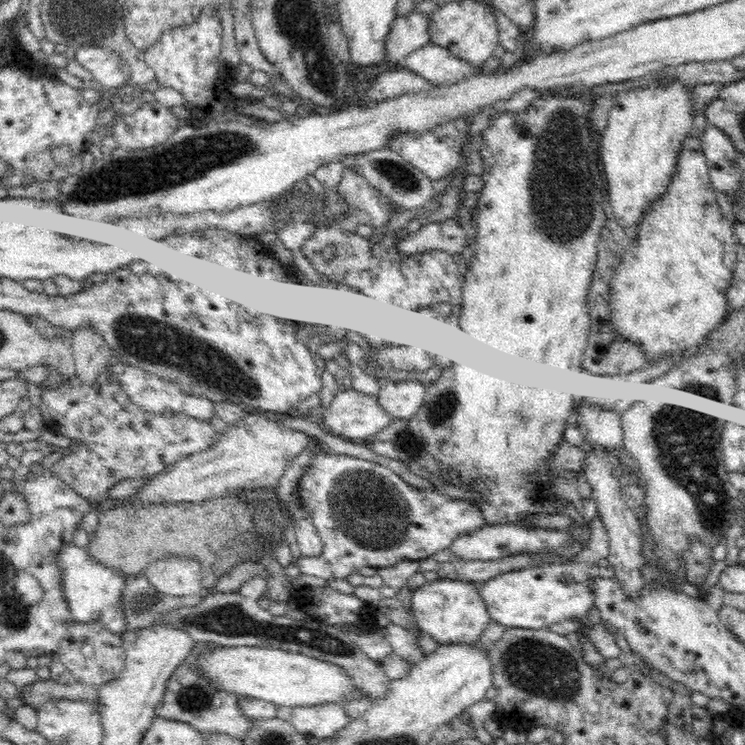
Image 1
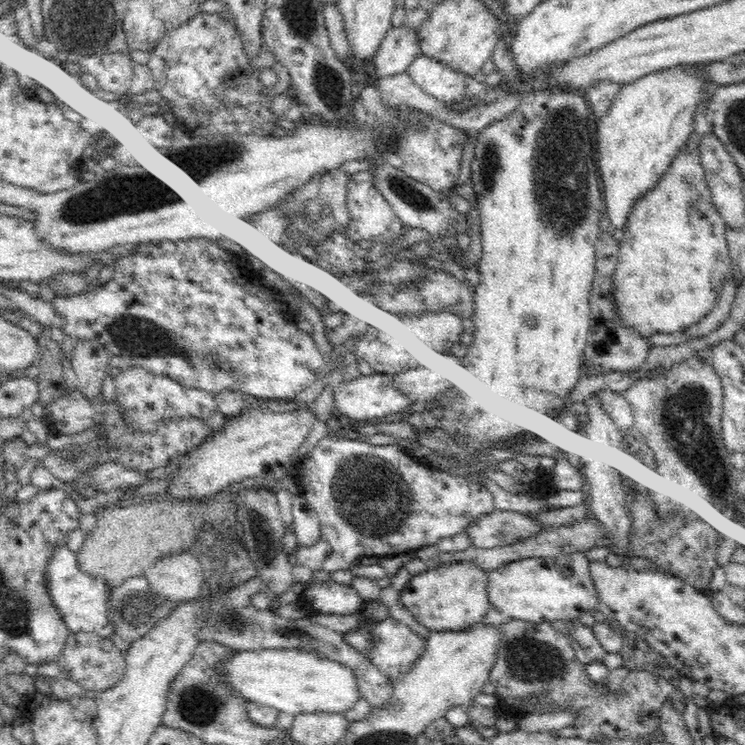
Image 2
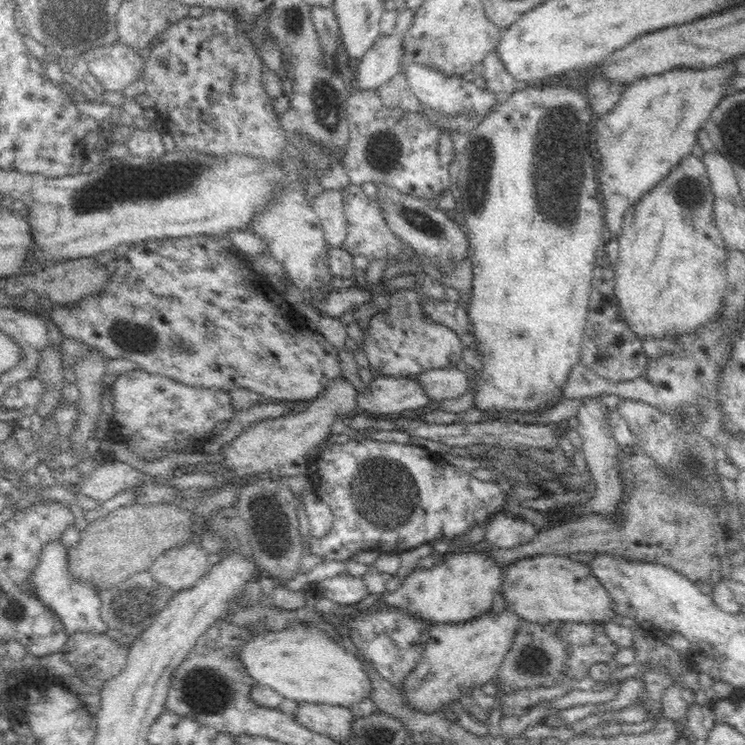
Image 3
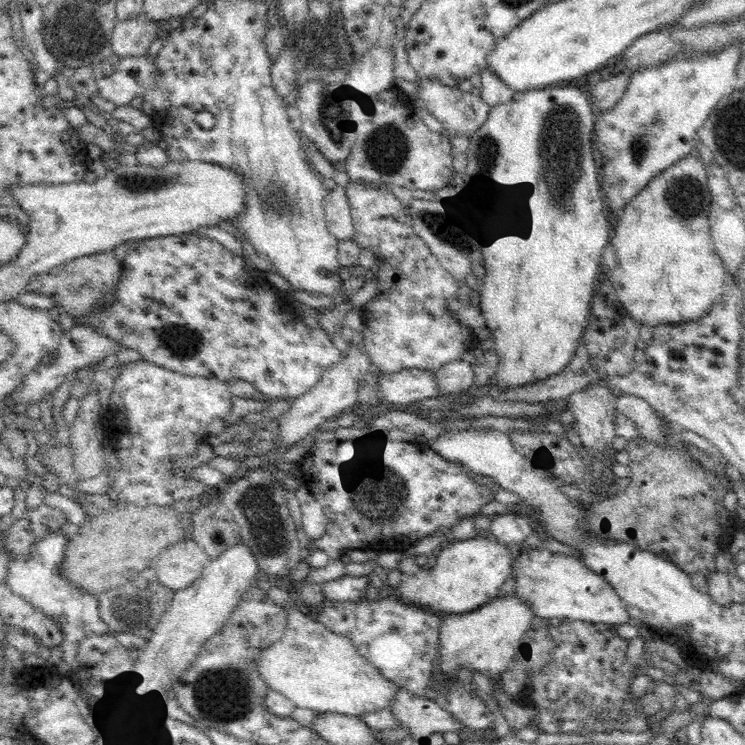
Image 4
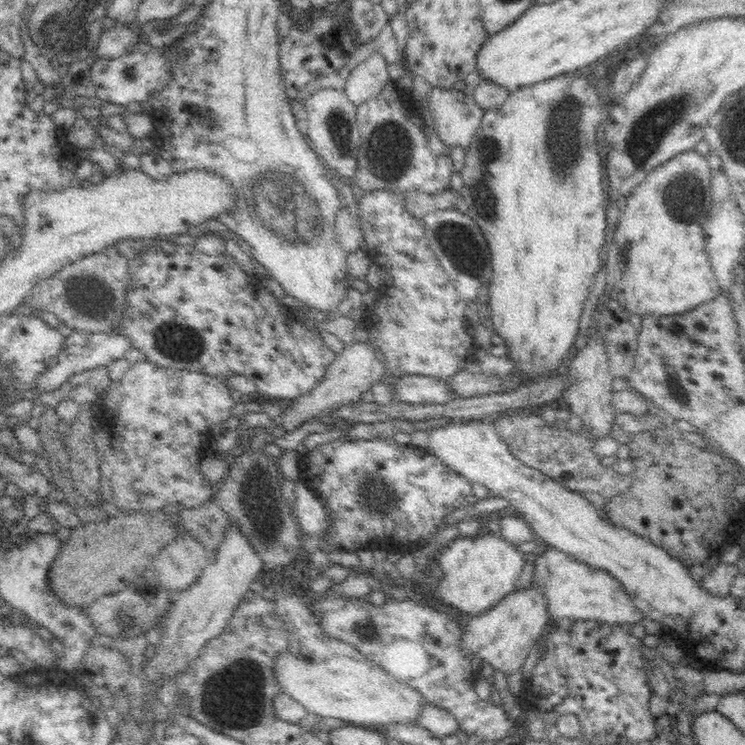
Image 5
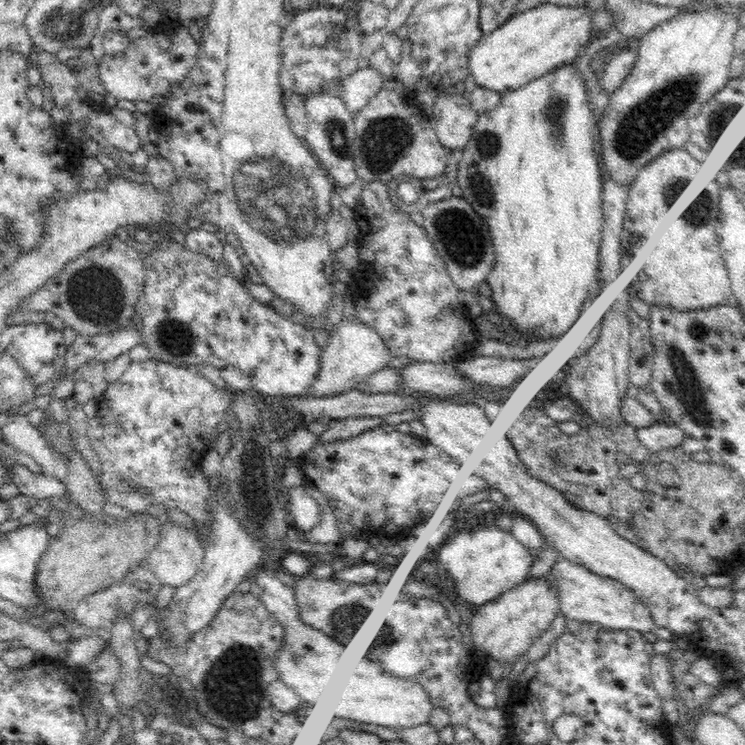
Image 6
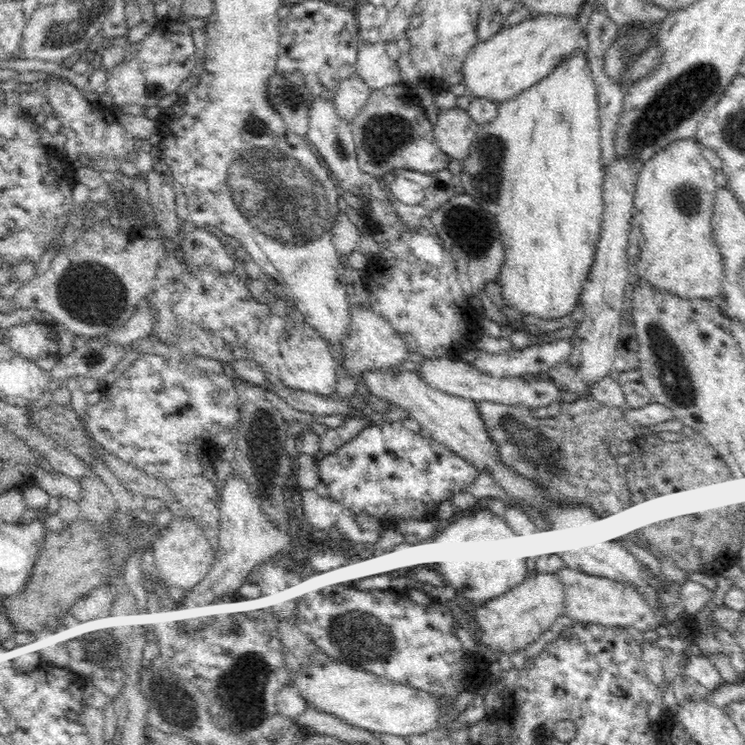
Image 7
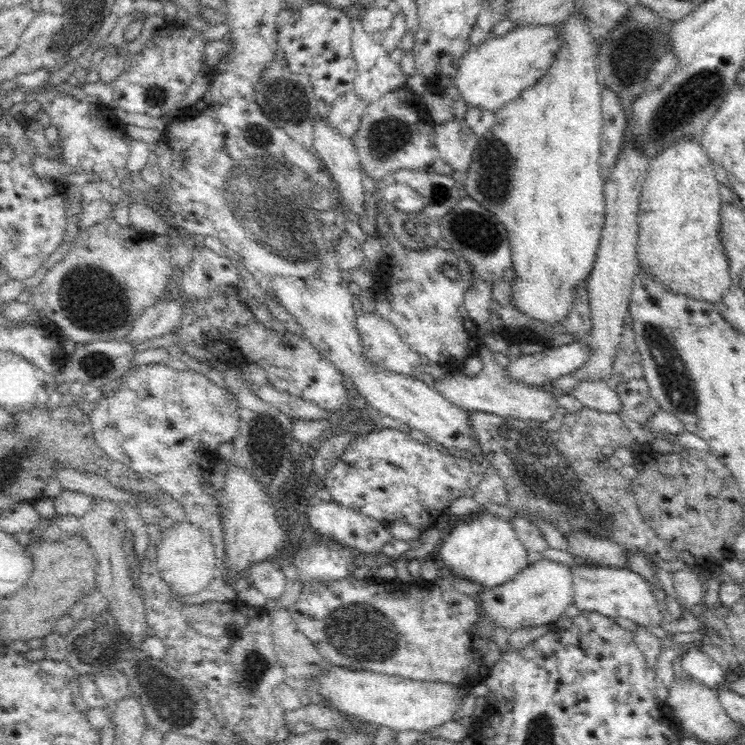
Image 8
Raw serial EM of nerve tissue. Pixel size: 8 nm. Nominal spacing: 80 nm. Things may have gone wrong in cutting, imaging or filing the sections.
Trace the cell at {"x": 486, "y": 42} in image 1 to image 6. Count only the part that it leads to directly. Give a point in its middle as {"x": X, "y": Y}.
{"x": 444, "y": 26}

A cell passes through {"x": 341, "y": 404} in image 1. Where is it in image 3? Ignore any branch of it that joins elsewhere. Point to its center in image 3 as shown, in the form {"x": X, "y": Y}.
{"x": 389, "y": 396}

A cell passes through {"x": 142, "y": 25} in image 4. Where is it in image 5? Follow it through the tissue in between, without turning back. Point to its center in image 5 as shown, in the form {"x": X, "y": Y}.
{"x": 119, "y": 41}

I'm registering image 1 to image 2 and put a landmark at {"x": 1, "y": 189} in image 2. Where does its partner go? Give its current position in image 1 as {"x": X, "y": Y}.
{"x": 10, "y": 170}

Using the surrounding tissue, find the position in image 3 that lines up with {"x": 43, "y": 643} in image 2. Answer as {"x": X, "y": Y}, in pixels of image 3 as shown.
{"x": 44, "y": 636}

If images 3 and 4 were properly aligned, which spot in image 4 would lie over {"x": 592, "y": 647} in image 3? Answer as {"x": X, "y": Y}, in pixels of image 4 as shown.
{"x": 592, "y": 644}

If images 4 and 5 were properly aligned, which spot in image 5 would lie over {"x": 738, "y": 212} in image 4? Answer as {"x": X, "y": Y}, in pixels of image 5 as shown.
{"x": 734, "y": 210}

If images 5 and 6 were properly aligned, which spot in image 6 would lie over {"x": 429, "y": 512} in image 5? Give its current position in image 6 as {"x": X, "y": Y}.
{"x": 428, "y": 502}

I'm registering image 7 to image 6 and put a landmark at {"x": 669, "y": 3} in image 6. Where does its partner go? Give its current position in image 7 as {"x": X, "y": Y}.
{"x": 682, "y": 0}

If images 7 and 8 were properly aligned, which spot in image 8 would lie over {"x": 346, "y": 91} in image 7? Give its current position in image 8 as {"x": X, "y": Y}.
{"x": 347, "y": 95}

